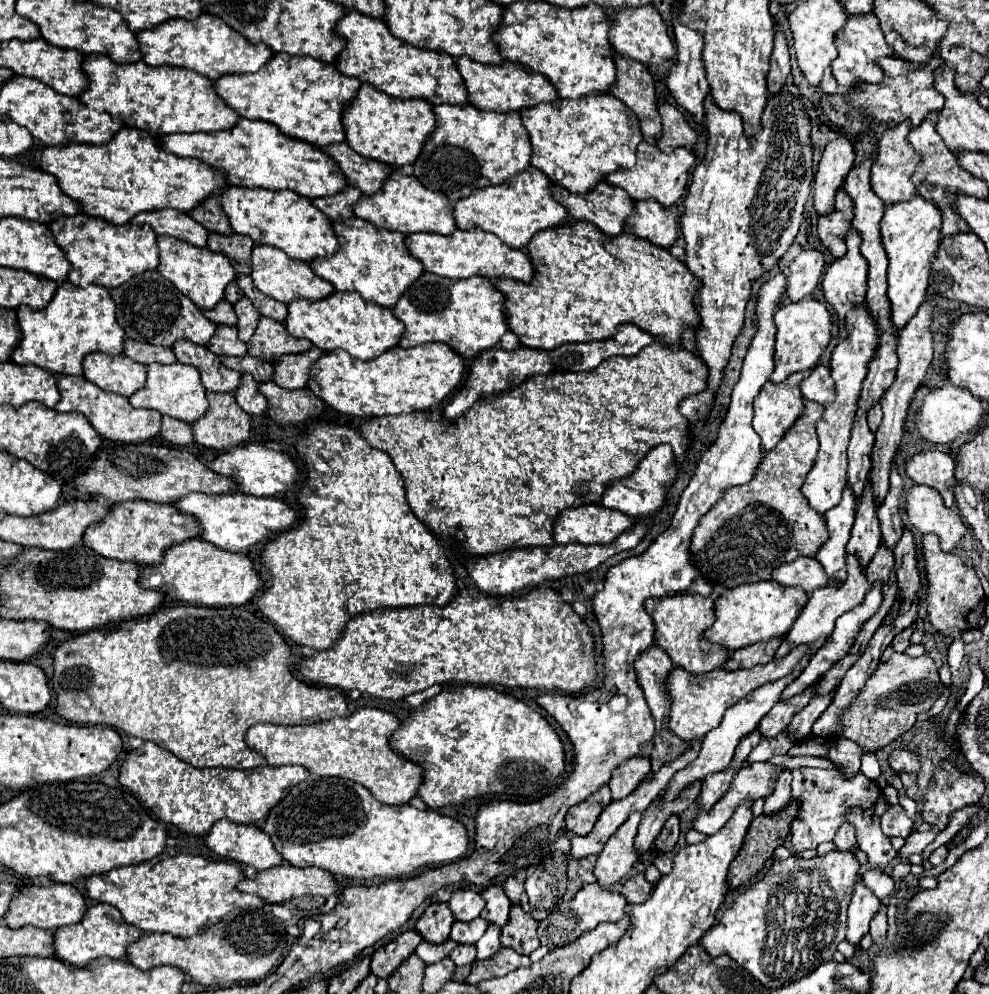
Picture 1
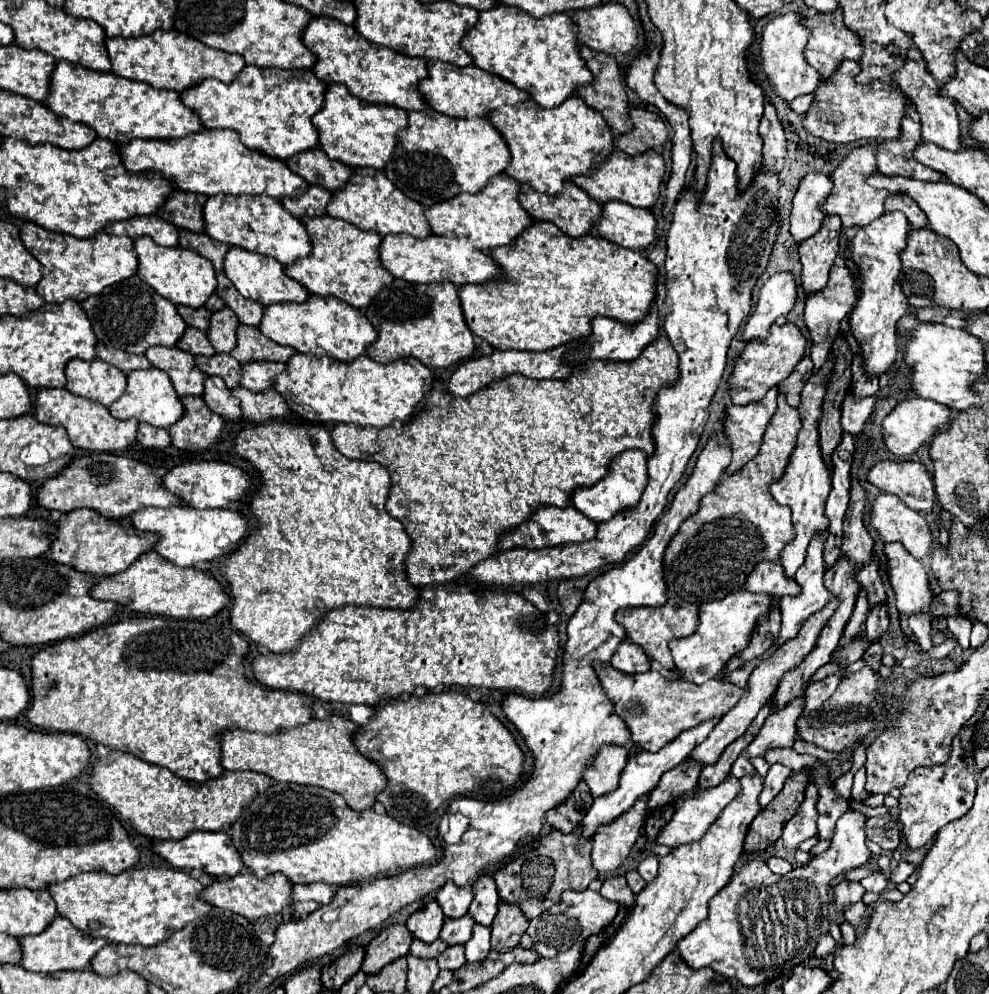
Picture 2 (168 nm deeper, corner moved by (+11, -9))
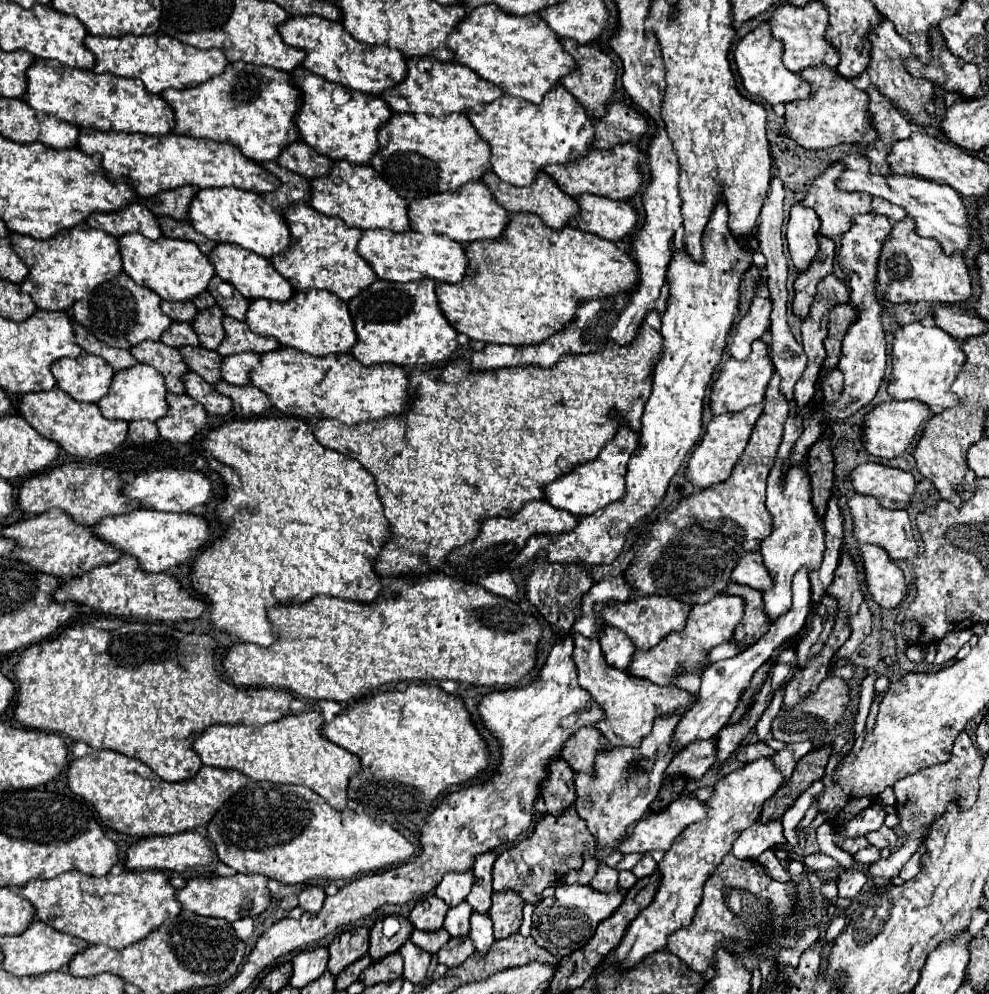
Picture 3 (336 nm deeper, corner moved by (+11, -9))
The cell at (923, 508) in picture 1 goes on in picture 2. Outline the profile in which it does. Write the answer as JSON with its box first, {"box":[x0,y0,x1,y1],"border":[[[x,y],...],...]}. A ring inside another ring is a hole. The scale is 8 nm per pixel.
{"box":[870,493,932,559],"border":[[[880,493],[872,501],[870,525],[878,531],[884,543],[902,543],[904,549],[916,559],[930,555],[932,533],[926,519],[920,513],[908,509],[902,501],[896,501],[896,497]]]}

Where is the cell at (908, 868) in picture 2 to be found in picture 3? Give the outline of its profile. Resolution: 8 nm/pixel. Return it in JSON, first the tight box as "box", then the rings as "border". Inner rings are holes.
{"box":[900,851,924,881],"border":[[[916,851],[916,853],[908,859],[908,863],[904,865],[904,869],[900,871],[900,877],[902,877],[904,881],[908,881],[908,879],[912,879],[912,877],[916,877],[916,875],[920,873],[920,857],[922,857],[922,853],[924,853],[924,851]]]}

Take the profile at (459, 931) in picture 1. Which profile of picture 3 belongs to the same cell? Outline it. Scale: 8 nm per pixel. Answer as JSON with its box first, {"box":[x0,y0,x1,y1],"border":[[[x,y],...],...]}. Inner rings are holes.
{"box":[444,901,472,937],"border":[[[462,901],[462,905],[456,905],[446,913],[444,929],[450,933],[450,937],[468,937],[470,915],[472,915],[472,907],[466,901]]]}

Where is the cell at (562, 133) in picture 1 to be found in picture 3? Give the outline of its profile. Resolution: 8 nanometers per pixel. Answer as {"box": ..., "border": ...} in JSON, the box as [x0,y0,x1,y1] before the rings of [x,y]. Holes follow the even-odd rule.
{"box":[468,85,594,187],"border":[[[558,85],[556,89],[546,93],[546,97],[540,105],[534,105],[530,101],[524,101],[524,99],[518,99],[512,95],[504,95],[494,103],[474,107],[472,111],[468,111],[468,117],[470,117],[472,125],[476,127],[476,131],[480,133],[480,137],[484,141],[488,141],[492,147],[492,171],[502,181],[516,185],[516,187],[532,185],[532,181],[536,181],[536,175],[542,173],[542,169],[546,165],[556,165],[556,163],[564,165],[564,163],[576,161],[578,157],[582,157],[584,153],[588,153],[592,149],[592,141],[594,141],[592,119],[586,115],[586,109],[576,101],[576,97],[572,97],[572,93],[568,93],[562,85]]]}

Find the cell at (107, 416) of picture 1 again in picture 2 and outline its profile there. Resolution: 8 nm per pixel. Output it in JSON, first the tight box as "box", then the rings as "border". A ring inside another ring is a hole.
{"box":[32,389,138,453],"border":[[[40,389],[36,393],[32,413],[40,423],[48,423],[52,427],[64,427],[72,445],[78,449],[110,453],[110,451],[122,451],[136,441],[136,429],[138,429],[136,419],[126,419],[126,421],[114,419],[104,405],[72,395],[66,389]]]}

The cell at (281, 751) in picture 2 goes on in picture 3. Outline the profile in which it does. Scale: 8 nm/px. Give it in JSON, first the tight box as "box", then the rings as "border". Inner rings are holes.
{"box":[194,711,360,809],"border":[[[318,711],[292,713],[262,727],[212,725],[194,741],[194,751],[200,755],[204,765],[236,769],[256,781],[304,785],[322,795],[334,809],[346,809],[348,781],[360,771],[360,761],[354,753],[328,741],[322,727],[324,717]]]}

